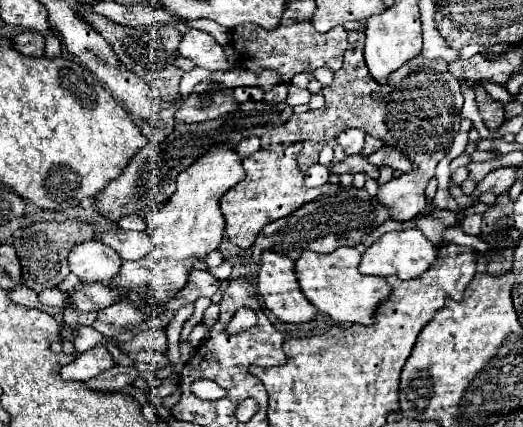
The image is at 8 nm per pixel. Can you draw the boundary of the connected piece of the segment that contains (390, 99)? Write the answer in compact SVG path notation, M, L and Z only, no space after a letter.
M364 31L348 33L348 49L343 58L342 69L336 79L322 89L326 105L322 109L310 109L306 113L292 115L284 125L262 135L262 149L276 151L300 141L300 169L306 171L318 161L320 149L328 139L338 137L344 129L360 127L368 135L380 139L384 145L400 149L410 161L412 171L380 185L378 201L390 207L390 217L398 221L408 221L416 217L426 205L426 183L434 177L434 169L450 151L454 137L460 131L460 109L462 93L458 79L448 71L444 59L428 61L422 55L408 61L388 77L386 85L380 85L370 77L364 59Z

